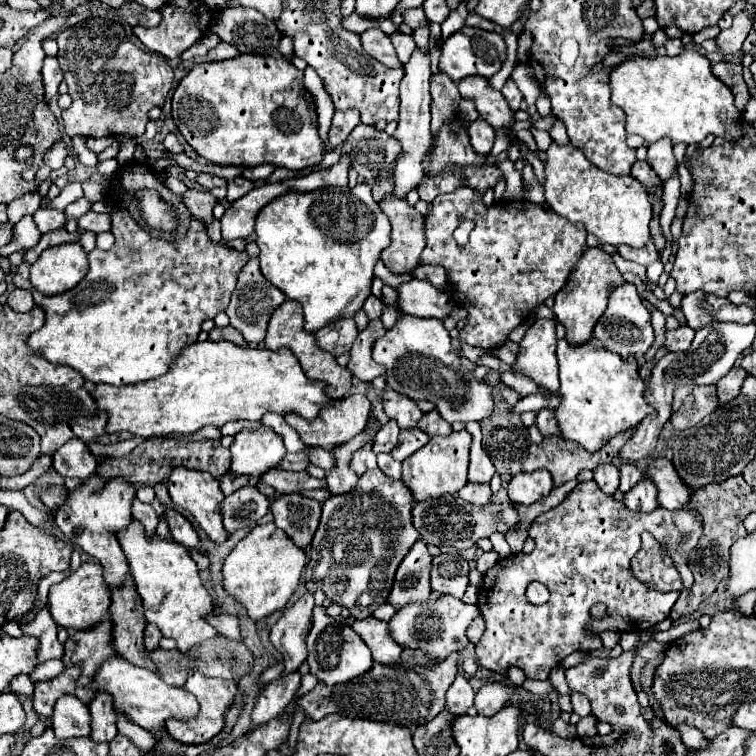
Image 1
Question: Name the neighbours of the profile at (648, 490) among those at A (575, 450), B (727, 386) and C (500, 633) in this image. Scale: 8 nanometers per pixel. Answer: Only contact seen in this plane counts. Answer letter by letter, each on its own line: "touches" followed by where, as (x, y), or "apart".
A: apart
B: apart
C: touches (637, 510)

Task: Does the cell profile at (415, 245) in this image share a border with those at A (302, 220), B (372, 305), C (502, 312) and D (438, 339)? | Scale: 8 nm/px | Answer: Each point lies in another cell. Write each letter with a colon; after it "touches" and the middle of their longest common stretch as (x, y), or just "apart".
A: touches (390, 230)
B: apart
C: touches (424, 239)
D: apart

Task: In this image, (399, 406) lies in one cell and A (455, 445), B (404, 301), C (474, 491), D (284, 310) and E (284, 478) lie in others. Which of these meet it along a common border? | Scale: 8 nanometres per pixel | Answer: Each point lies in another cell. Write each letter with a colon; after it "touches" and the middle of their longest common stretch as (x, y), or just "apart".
A: apart
B: apart
C: apart
D: apart
E: apart

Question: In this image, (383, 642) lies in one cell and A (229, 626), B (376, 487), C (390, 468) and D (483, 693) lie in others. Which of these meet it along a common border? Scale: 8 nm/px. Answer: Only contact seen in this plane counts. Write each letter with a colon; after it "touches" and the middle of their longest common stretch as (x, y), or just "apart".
A: apart
B: touches (364, 618)
C: apart
D: apart

